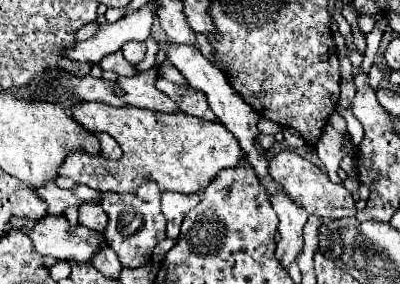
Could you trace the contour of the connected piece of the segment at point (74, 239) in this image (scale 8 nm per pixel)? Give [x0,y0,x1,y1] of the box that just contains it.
[21,216,105,262]

